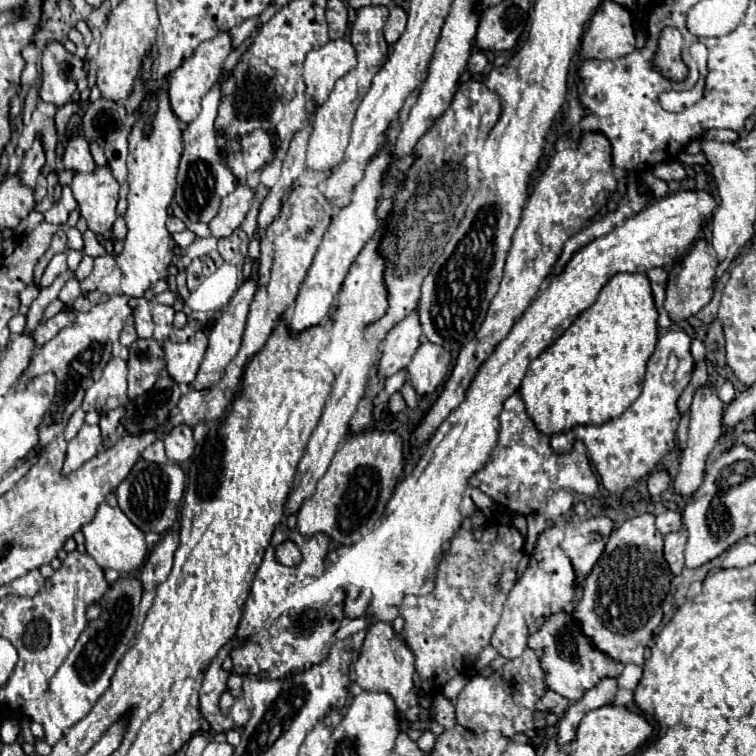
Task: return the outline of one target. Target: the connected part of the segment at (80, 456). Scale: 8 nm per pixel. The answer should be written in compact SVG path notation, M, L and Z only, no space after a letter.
M82 425L78 435L68 443L64 473L76 471L84 461L106 449L106 439L100 433L100 425Z

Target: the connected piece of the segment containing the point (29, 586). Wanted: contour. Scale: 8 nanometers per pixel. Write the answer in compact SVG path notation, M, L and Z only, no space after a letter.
M36 569L36 571L30 571L28 575L24 575L24 577L20 577L20 579L14 579L12 583L8 583L6 593L32 597L32 595L36 595L36 593L44 587L44 581L46 581L46 579L44 579L42 573Z

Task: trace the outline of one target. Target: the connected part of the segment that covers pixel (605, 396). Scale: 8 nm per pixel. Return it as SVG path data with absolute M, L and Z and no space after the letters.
M620 273L610 279L596 303L584 311L564 335L550 345L540 357L530 363L530 371L520 385L520 395L526 403L530 419L546 435L562 433L574 425L602 425L608 419L620 417L640 395L646 363L658 341L658 311L652 297L650 279L646 273Z

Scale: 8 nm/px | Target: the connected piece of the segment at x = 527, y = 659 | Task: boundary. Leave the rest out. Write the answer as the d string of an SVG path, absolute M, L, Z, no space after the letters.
M524 649L524 653L504 667L493 672L492 677L472 677L468 685L456 699L456 719L462 727L484 733L484 731L500 731L506 737L512 737L524 731L534 745L538 745L544 737L544 721L534 719L534 705L544 695L544 671L540 667L540 657L532 649Z

